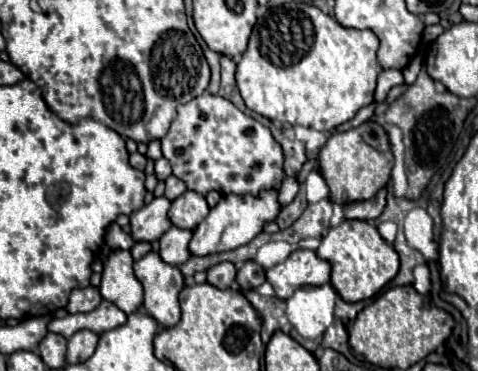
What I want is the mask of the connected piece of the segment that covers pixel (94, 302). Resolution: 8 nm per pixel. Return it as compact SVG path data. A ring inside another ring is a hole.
M87 286L87 288L75 288L71 292L71 298L69 298L69 304L67 304L67 310L71 314L75 312L89 312L89 310L95 310L99 304L101 304L101 292L99 288L95 286Z

